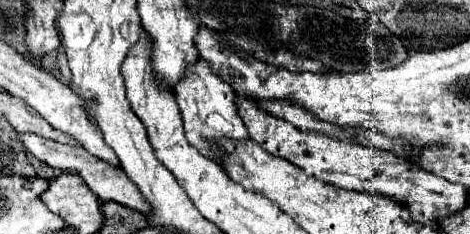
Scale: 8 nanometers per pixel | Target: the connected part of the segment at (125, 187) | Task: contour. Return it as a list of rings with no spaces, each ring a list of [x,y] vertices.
[[[19,133],[19,139],[21,143],[25,145],[25,149],[35,155],[39,161],[47,163],[49,167],[55,167],[55,169],[61,169],[61,171],[67,171],[67,173],[77,173],[85,179],[87,187],[101,199],[101,201],[117,201],[121,205],[127,205],[127,207],[133,207],[141,213],[147,213],[147,203],[145,199],[141,199],[141,193],[139,189],[127,179],[127,175],[121,171],[121,167],[111,167],[107,165],[105,161],[97,159],[95,155],[89,155],[83,147],[75,147],[75,145],[69,145],[69,143],[55,143],[53,139],[43,139],[39,135],[27,135],[27,133]]]

